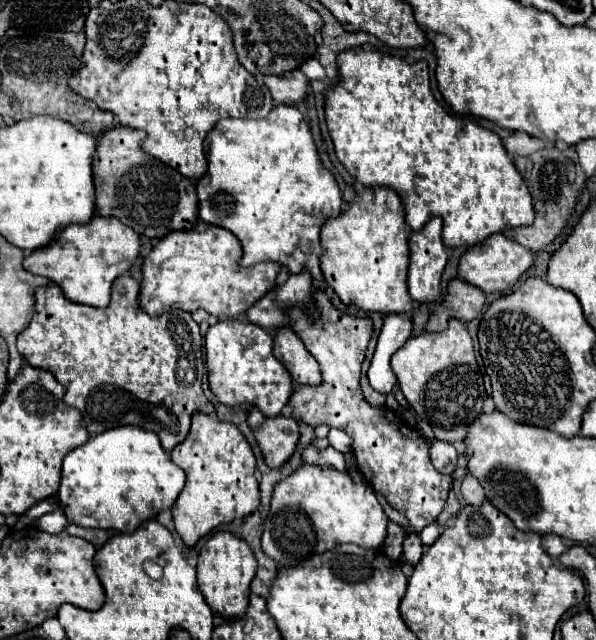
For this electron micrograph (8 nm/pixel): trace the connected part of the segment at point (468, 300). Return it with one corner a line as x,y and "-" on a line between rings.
452,279
448,281
446,297
442,299
442,303
438,303
434,315
430,315
424,331
430,333
444,331
450,317
468,323
482,311
482,307
484,307
484,293
478,287
468,285
460,279

